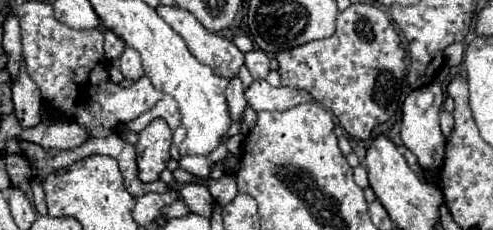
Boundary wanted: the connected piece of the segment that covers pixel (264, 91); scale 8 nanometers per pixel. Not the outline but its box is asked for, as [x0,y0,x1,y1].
[245,80,313,112]

